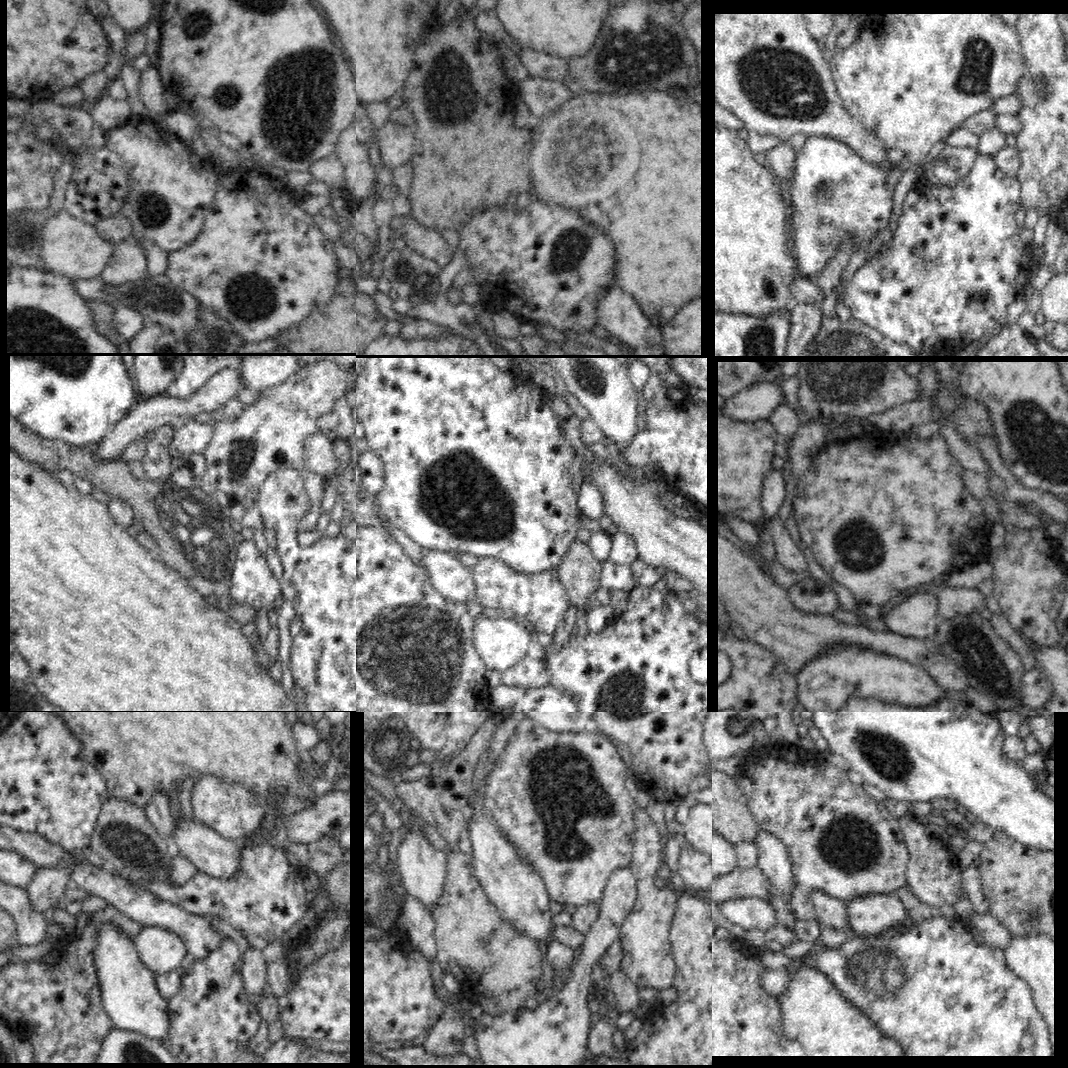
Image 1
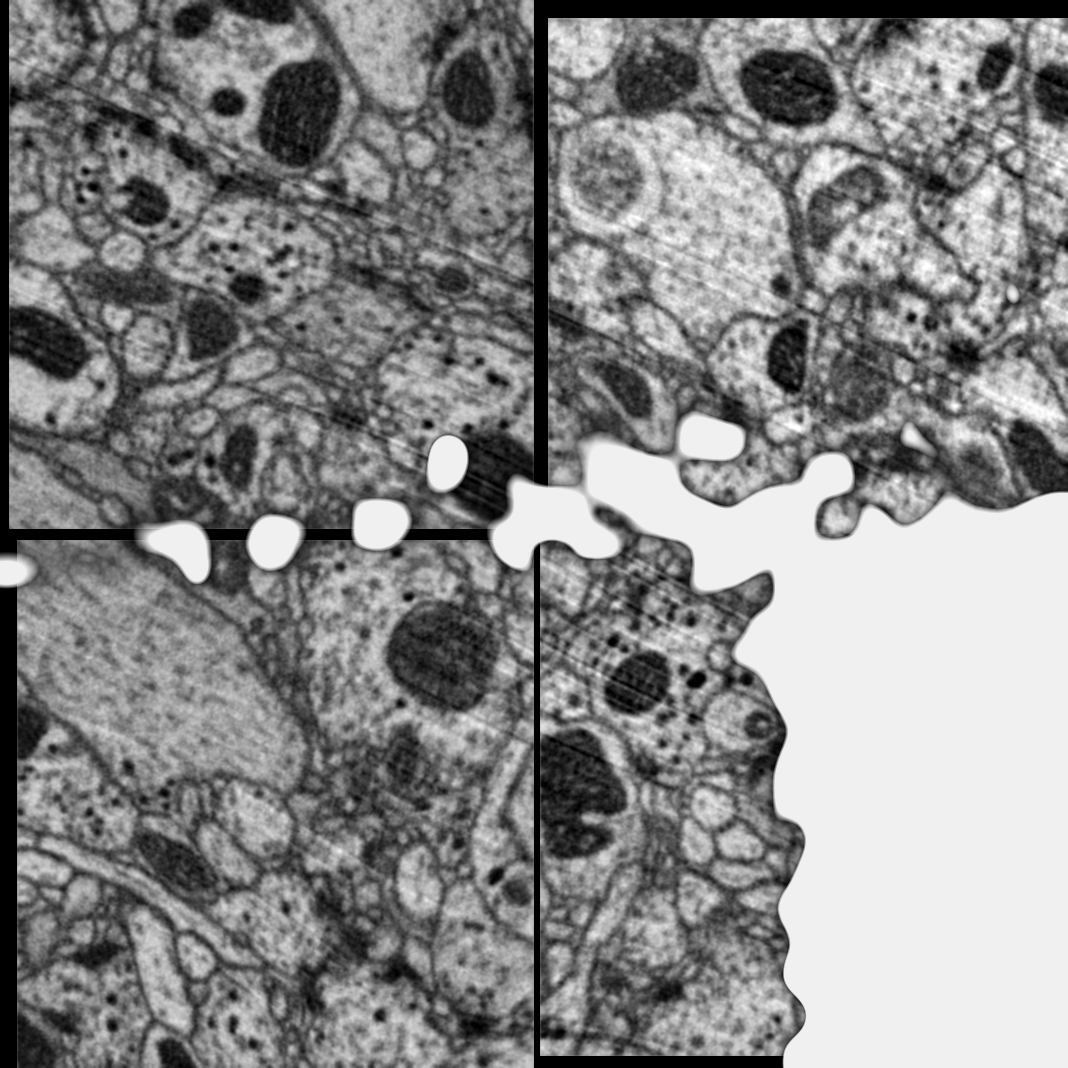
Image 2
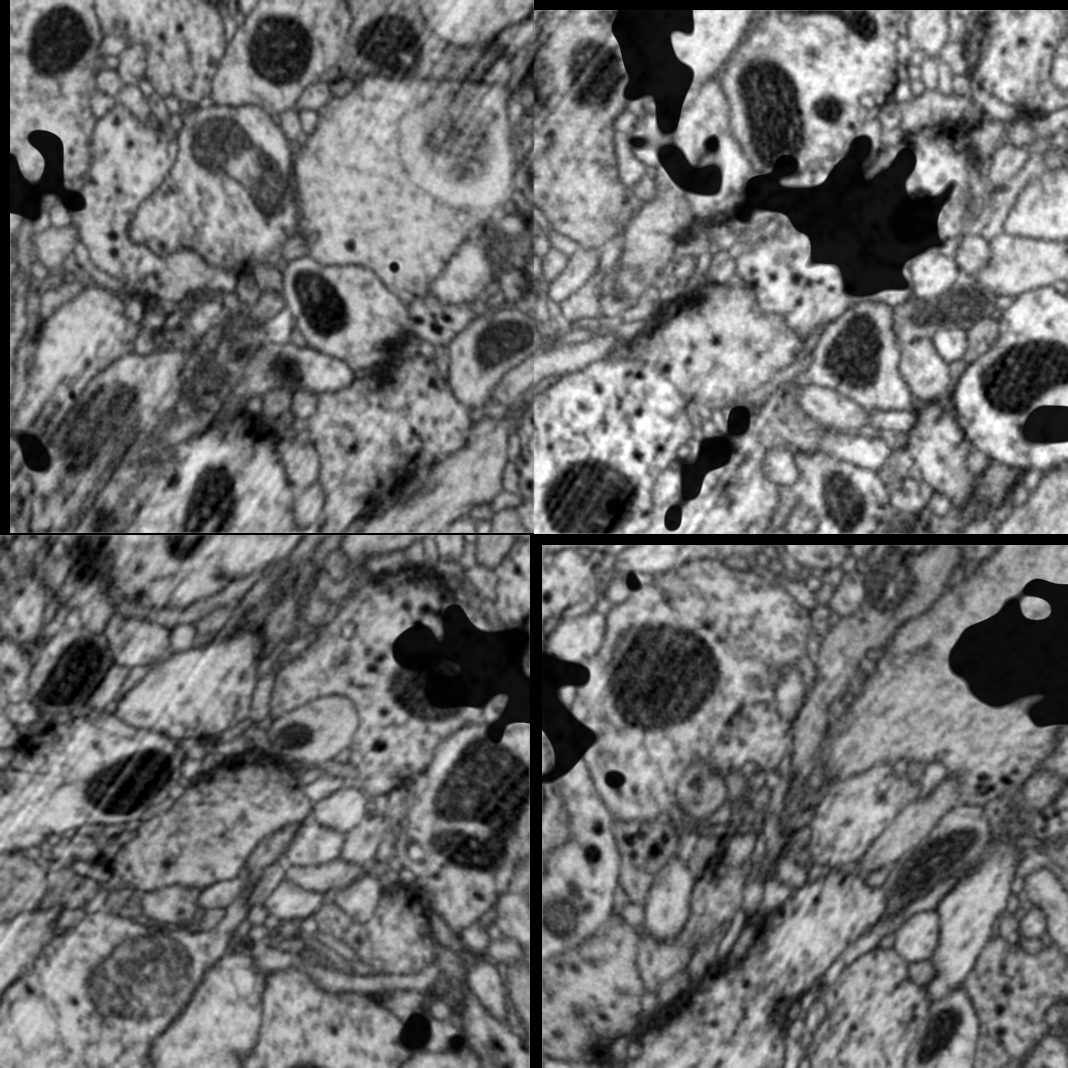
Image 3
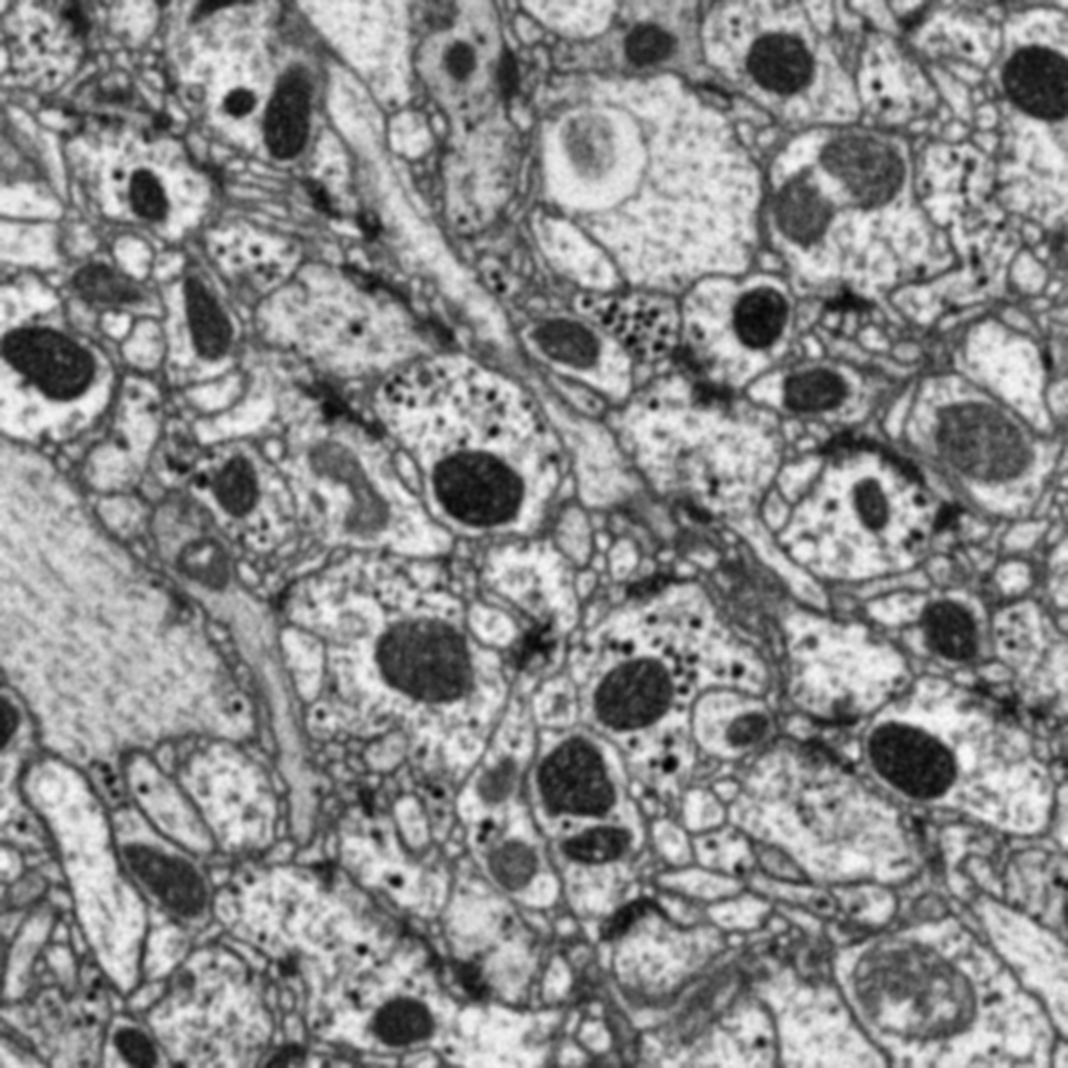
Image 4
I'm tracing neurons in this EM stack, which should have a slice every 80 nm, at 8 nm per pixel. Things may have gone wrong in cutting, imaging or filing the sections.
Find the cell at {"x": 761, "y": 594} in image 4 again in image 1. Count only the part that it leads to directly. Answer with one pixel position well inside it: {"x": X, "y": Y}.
{"x": 823, "y": 686}

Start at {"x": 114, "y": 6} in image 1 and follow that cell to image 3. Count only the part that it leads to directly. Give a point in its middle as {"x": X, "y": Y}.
{"x": 928, "y": 23}

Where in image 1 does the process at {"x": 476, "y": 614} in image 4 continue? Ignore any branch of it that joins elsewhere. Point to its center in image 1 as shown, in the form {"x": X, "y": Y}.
{"x": 502, "y": 644}

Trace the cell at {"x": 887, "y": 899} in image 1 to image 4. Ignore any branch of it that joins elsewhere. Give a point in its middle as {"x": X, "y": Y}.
{"x": 871, "y": 906}

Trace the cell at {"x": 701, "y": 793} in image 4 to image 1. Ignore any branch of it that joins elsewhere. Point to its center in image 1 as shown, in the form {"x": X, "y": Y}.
{"x": 707, "y": 829}

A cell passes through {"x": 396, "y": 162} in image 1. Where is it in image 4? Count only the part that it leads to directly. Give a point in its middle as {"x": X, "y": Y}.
{"x": 408, "y": 134}

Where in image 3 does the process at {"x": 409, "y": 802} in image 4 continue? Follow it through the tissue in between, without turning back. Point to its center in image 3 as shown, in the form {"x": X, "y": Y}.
{"x": 669, "y": 905}

